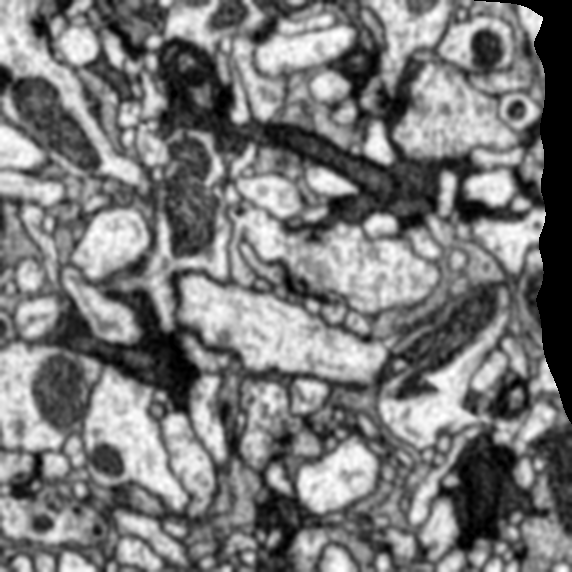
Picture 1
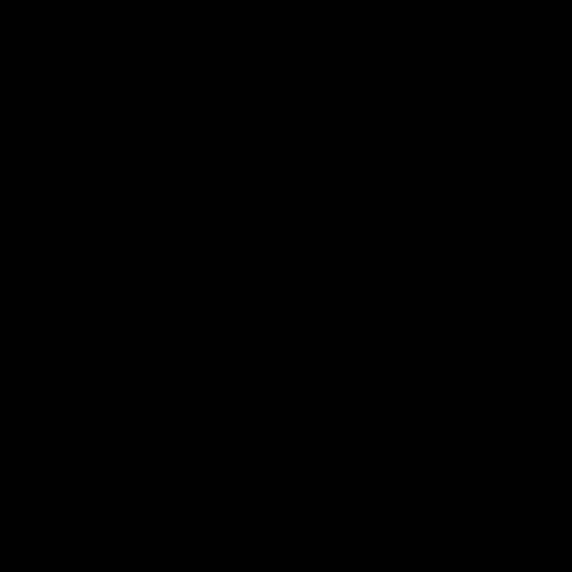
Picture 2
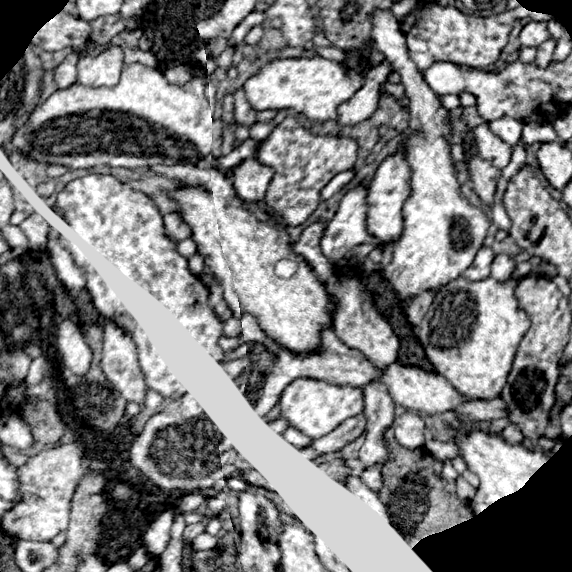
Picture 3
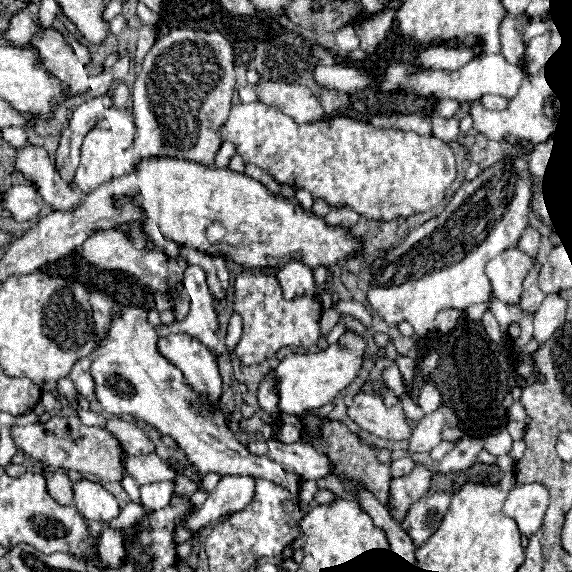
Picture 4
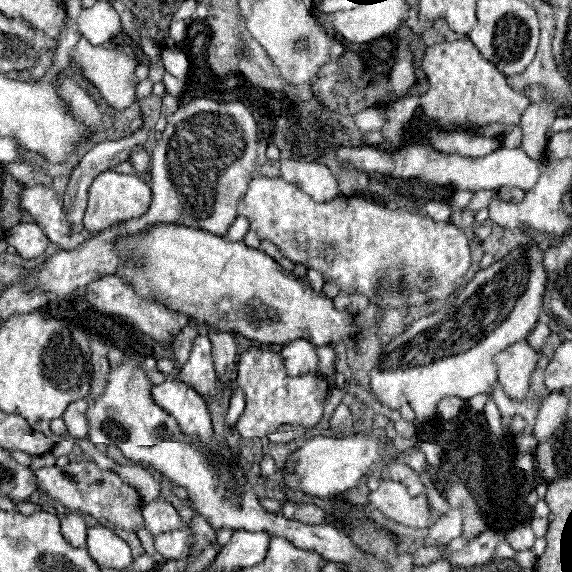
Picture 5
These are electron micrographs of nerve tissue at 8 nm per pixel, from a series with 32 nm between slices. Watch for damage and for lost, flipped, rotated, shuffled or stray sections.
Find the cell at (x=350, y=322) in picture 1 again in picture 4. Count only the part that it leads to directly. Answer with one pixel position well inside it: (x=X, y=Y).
(x=345, y=218)

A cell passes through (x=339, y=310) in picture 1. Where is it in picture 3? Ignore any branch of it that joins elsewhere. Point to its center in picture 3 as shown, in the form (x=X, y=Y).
(x=187, y=247)

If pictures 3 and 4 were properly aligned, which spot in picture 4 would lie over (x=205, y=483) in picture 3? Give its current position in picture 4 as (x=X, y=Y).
(x=149, y=58)

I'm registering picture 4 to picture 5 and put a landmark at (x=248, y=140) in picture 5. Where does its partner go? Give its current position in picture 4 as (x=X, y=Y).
(x=227, y=67)

